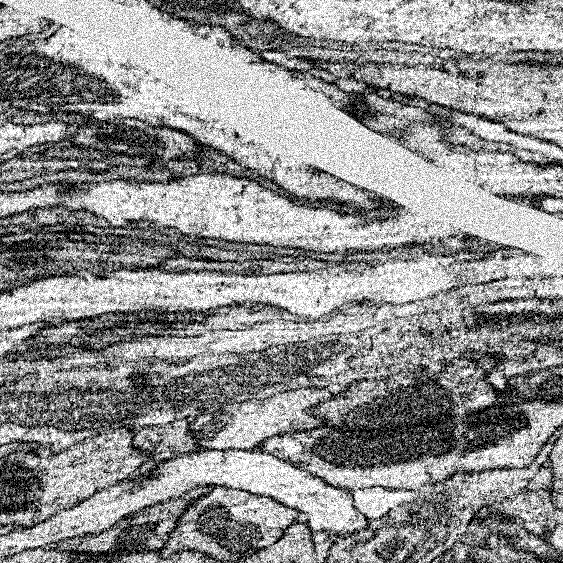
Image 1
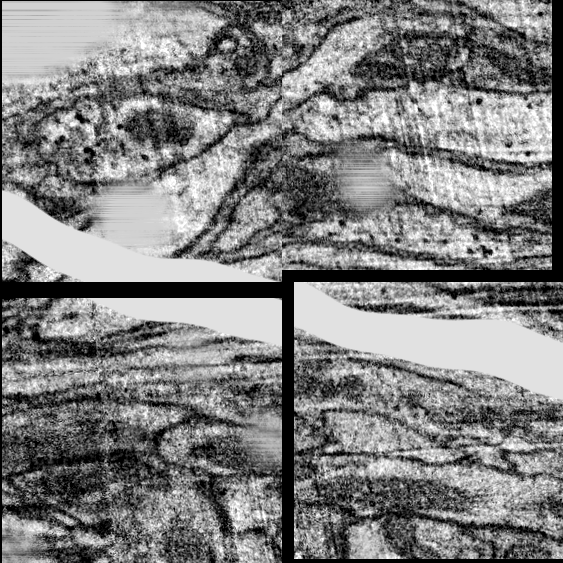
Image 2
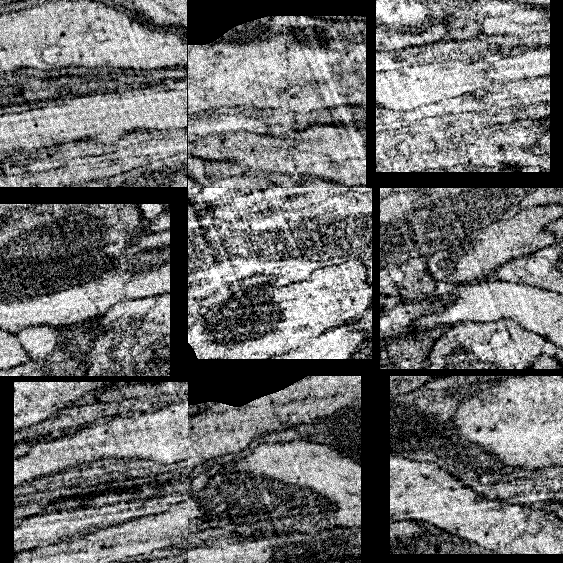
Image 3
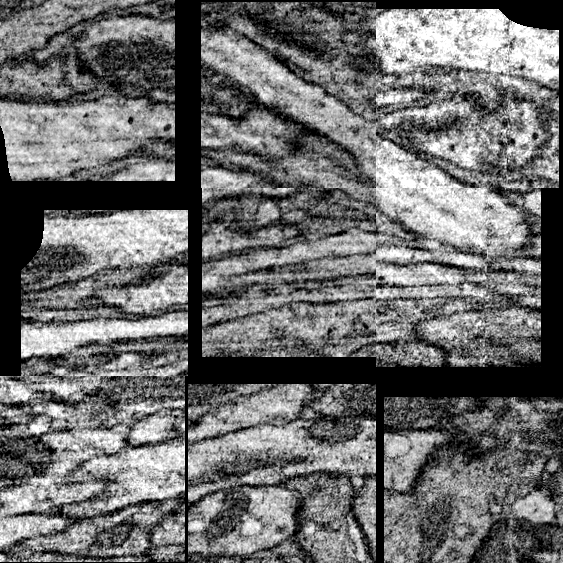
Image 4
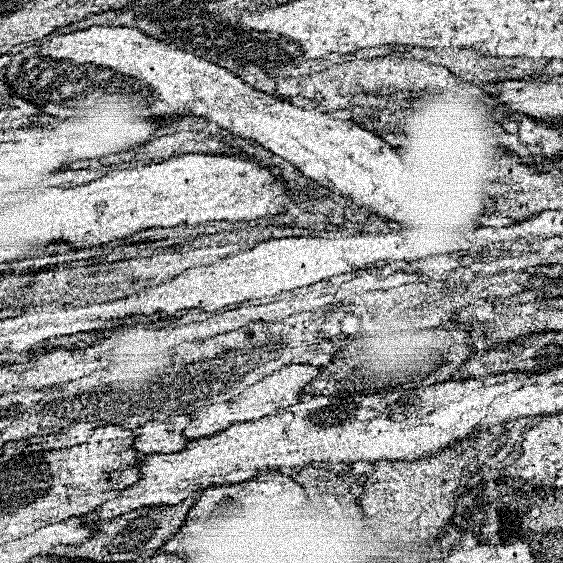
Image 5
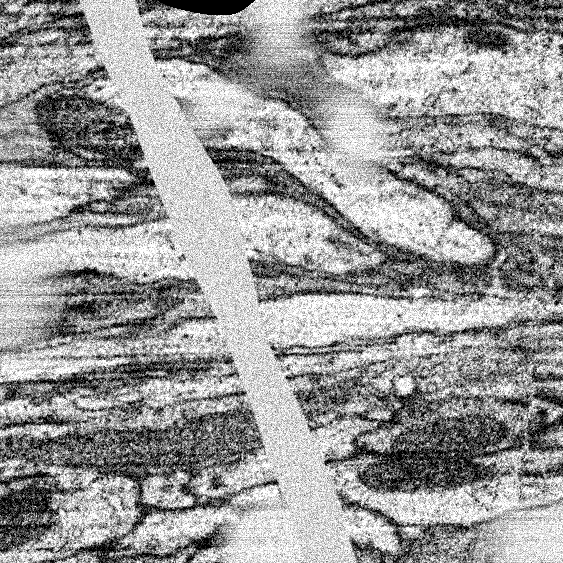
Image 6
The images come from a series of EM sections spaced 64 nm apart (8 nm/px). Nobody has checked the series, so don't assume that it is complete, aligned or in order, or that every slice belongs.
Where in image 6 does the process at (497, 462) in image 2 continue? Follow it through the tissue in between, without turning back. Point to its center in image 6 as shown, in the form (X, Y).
(167, 493)

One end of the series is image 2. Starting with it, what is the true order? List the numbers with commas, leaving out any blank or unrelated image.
2, 4, 5, 6, 3, 1

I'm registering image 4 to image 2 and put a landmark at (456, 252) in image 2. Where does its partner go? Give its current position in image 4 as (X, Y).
(170, 299)

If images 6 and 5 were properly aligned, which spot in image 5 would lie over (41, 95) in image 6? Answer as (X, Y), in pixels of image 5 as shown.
(0, 55)

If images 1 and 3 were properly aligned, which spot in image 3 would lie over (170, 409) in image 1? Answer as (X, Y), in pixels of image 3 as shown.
(415, 243)

